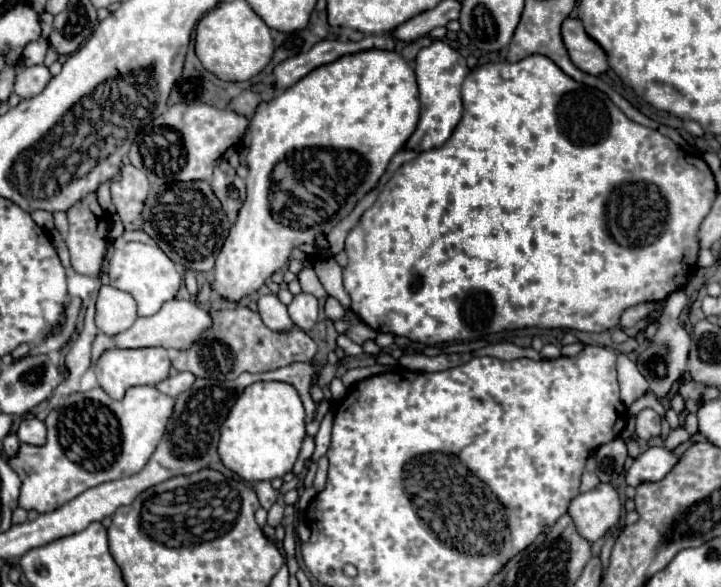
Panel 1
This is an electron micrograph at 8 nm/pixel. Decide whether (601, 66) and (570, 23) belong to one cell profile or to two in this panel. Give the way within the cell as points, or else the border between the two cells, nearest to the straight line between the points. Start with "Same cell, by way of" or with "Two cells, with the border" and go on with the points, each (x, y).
Same cell, by way of (586, 46)

